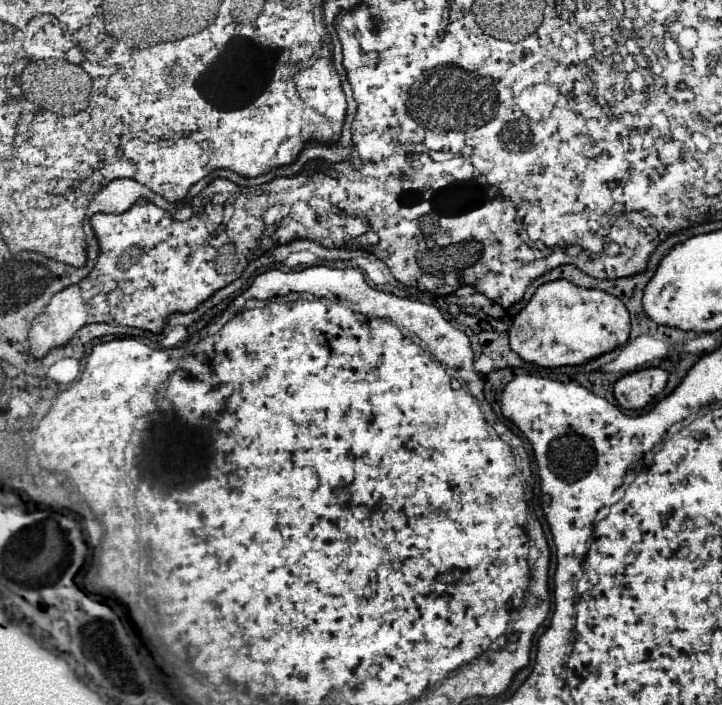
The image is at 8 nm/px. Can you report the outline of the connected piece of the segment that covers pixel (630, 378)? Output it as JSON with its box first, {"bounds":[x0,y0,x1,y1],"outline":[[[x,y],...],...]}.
{"bounds":[613,367,667,409],"outline":[[[643,367],[623,375],[615,383],[613,395],[623,409],[643,409],[663,391],[665,385],[667,385],[665,369]]]}

